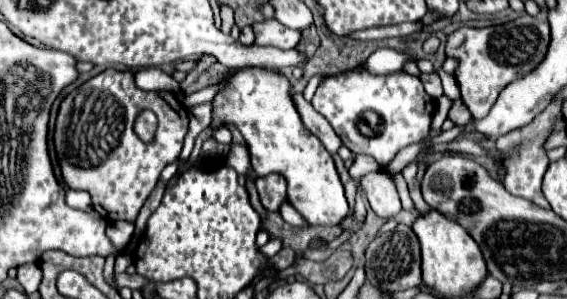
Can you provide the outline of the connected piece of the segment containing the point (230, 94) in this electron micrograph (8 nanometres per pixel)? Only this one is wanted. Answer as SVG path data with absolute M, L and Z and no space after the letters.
M246 67L222 79L226 79L226 85L214 97L212 129L234 123L250 149L254 173L258 177L270 173L282 175L288 185L288 203L308 225L338 225L350 213L344 187L330 153L302 125L290 99L290 81L278 71L262 71L258 67Z

